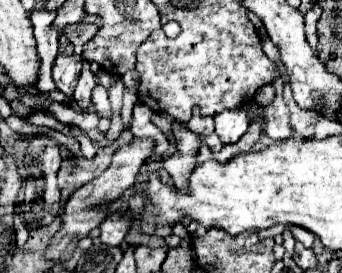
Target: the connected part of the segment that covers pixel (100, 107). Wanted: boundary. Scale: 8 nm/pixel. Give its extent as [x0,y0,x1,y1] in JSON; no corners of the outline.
[92,86,112,136]

